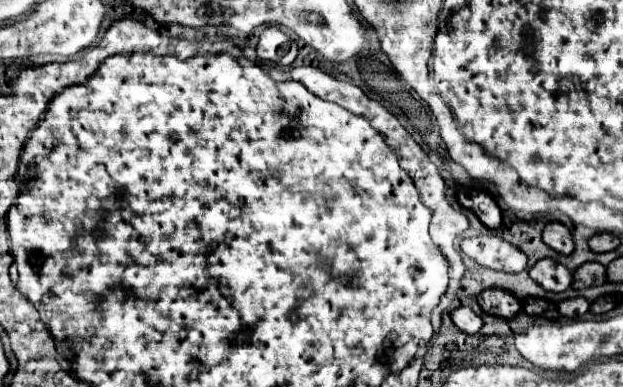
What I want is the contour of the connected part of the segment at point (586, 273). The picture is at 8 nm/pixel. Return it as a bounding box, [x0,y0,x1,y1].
[573,263,605,289]

